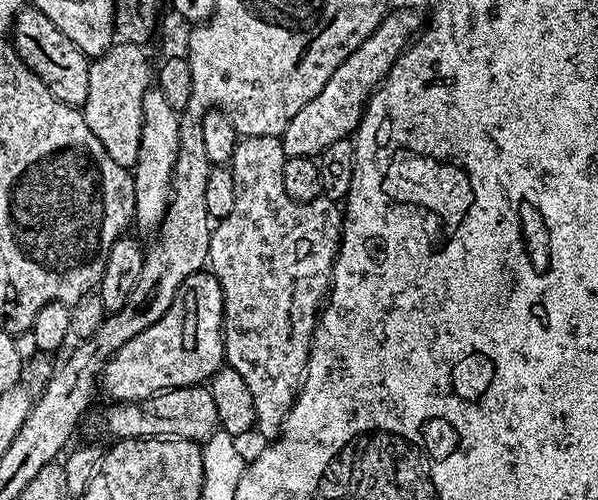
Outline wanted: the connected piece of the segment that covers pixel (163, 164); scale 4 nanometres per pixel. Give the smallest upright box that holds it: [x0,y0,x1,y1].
[132,86,180,230]

